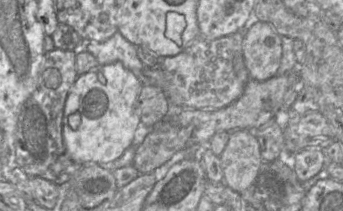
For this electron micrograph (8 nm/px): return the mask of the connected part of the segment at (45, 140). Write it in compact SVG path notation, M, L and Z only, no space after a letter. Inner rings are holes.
M53 49L45 52L37 87L24 103L17 125L17 165L28 176L41 177L57 185L67 183L82 166L71 159L63 139L65 101L78 76L75 62L76 52L73 50Z

